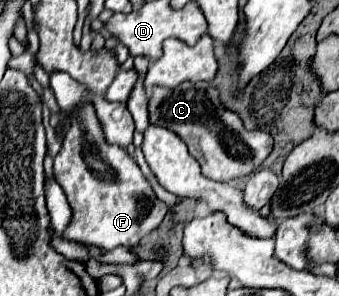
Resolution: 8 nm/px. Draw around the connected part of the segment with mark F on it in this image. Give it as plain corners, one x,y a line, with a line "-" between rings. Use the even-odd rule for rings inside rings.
86,101
82,107
76,107
70,115
70,125
66,137
62,139
62,149
54,159
54,175
60,187
66,191
68,203
74,211
74,219
66,231
68,241
80,241
96,245
104,251
110,251
118,245
136,247
138,241
150,235
166,217
166,203
158,201
152,187
140,173
136,161
118,145
110,145
102,135
102,123
96,117
94,103
-
84,145
98,151
102,163
86,163

